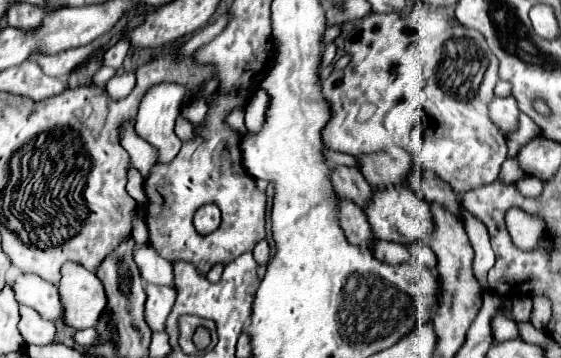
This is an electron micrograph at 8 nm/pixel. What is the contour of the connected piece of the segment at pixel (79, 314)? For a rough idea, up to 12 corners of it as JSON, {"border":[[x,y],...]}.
{"border":[[66,262],[58,282],[64,326],[96,326],[106,306],[94,272]]}

